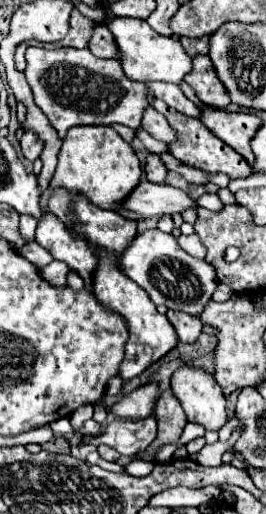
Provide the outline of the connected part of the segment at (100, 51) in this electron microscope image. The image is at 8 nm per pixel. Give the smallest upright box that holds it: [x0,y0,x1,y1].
[89,24,119,60]

